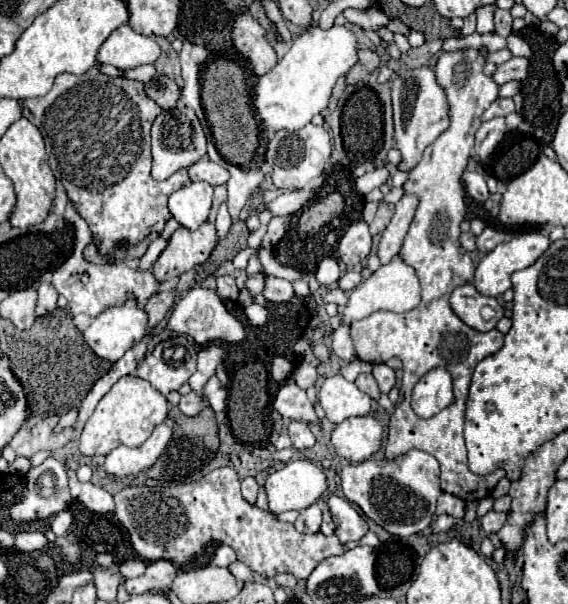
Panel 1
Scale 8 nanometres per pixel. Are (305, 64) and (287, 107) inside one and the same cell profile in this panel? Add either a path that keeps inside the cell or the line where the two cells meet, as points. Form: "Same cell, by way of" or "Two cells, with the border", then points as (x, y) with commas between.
Same cell, by way of (299, 86)

